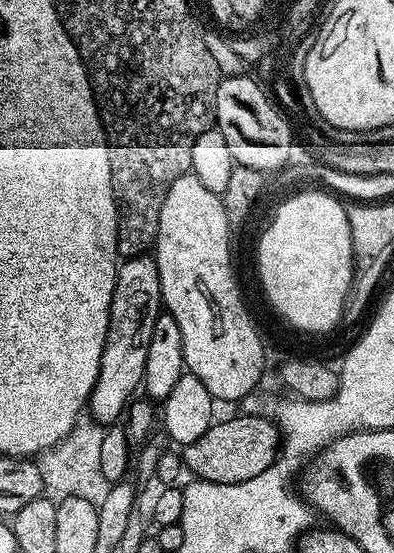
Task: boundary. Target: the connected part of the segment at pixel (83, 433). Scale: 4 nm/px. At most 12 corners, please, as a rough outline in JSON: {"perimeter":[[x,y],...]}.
{"perimeter":[[80,421],[37,458],[45,496],[98,506],[105,428]]}

